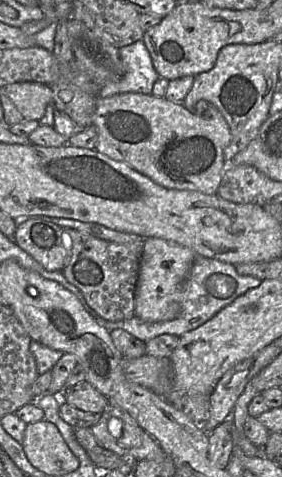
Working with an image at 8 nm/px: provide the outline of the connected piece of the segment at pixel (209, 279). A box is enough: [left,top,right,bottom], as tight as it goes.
[40,257,262,342]

